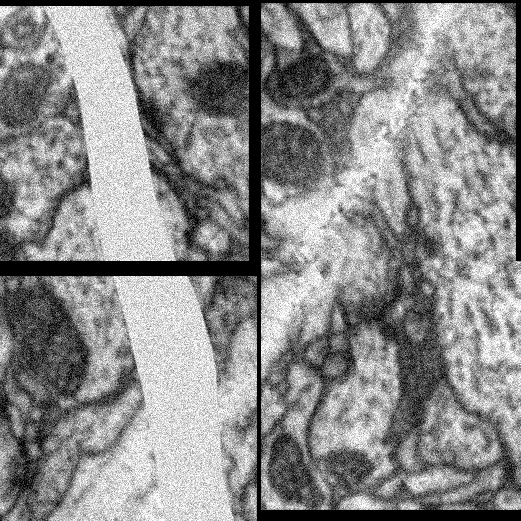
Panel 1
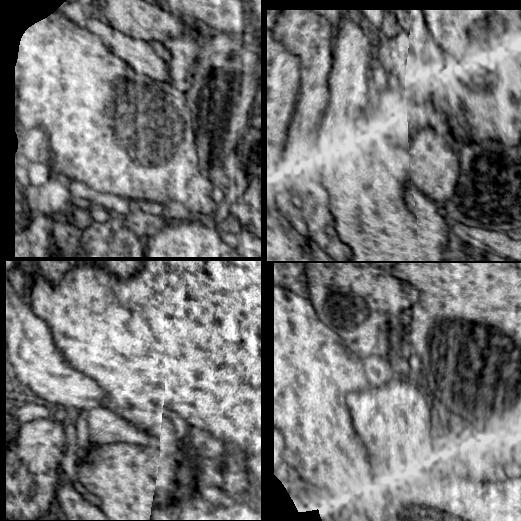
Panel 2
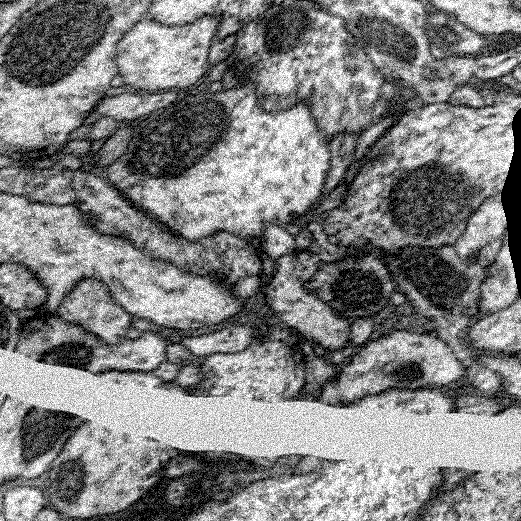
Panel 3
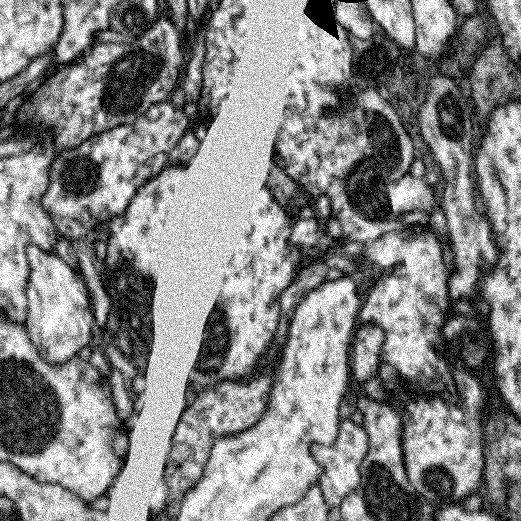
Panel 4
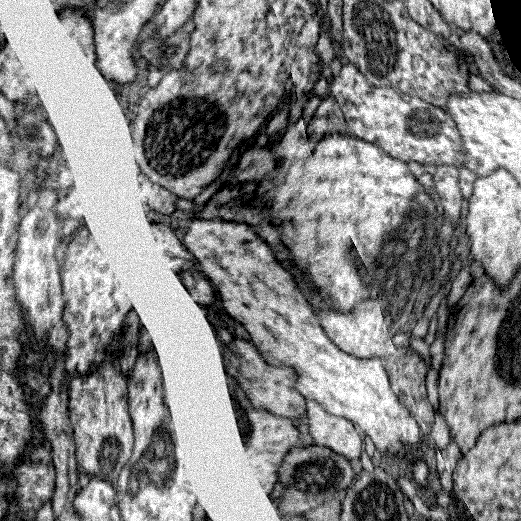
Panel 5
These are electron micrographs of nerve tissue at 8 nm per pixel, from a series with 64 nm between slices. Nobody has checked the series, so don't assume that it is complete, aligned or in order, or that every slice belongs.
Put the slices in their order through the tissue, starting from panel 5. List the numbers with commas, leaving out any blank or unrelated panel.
5, 4, 1, 3, 2

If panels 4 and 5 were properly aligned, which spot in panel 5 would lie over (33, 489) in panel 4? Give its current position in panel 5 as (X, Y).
(519, 426)

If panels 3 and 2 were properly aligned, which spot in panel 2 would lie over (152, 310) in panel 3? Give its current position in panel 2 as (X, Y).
(369, 76)

